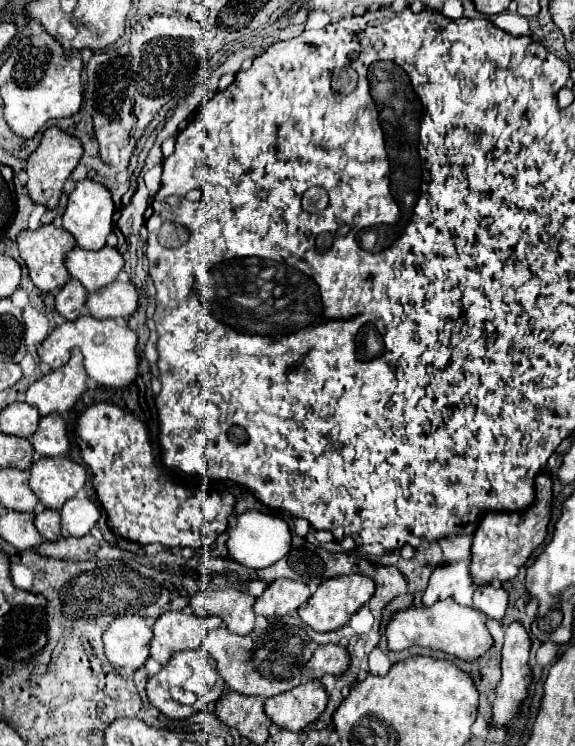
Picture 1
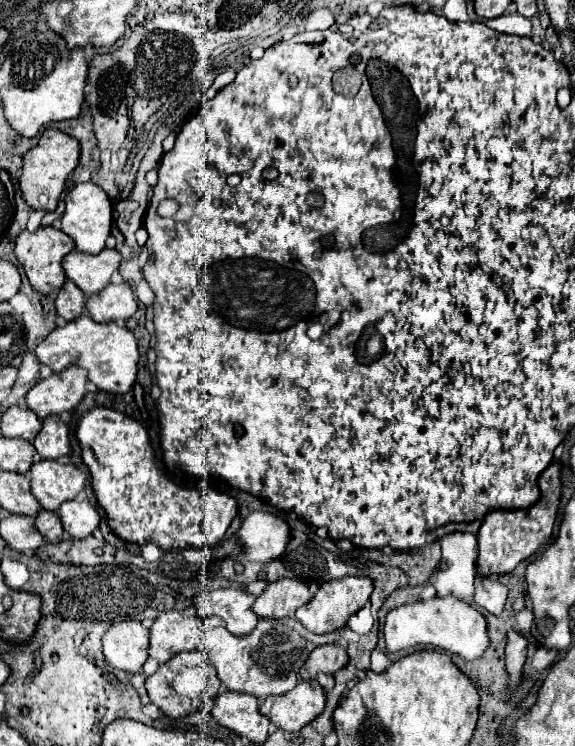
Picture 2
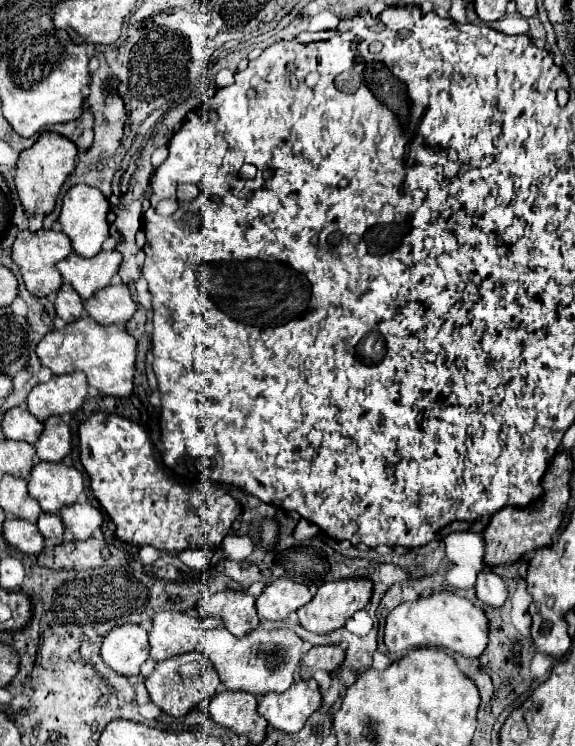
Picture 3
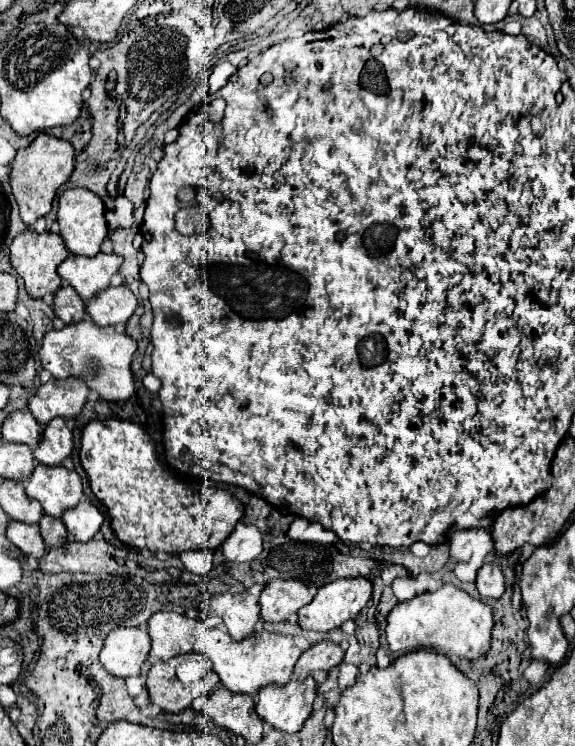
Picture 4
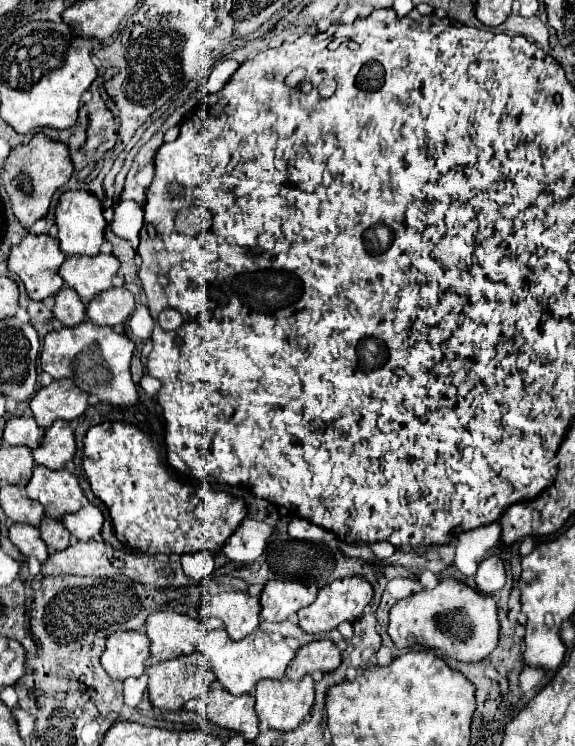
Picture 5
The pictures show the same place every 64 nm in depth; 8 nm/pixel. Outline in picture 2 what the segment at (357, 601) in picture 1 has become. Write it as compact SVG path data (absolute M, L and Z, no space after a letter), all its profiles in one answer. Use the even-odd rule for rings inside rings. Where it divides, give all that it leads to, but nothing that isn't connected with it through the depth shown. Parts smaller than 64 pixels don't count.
M368 576L330 580L318 588L318 592L312 596L312 600L308 604L304 604L296 610L296 618L304 624L304 628L308 628L314 634L334 632L334 630L346 626L348 618L370 602L370 594L372 594L372 580Z

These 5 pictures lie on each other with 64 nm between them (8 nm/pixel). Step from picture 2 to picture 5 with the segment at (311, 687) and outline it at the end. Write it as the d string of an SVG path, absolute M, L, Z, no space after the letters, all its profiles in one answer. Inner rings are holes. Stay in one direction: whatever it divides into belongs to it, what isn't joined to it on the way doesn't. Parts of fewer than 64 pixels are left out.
M304 676L298 682L292 680L260 680L256 684L256 716L258 720L268 722L270 728L276 730L294 730L302 718L310 714L310 708L314 704L314 680L310 676Z

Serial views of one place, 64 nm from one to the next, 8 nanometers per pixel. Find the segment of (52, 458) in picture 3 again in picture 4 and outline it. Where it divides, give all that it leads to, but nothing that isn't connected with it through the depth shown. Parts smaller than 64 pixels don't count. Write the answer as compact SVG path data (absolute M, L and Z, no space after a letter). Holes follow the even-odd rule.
M54 418L44 430L38 448L34 450L34 458L44 466L60 466L62 460L72 454L72 448L72 432L64 418Z

